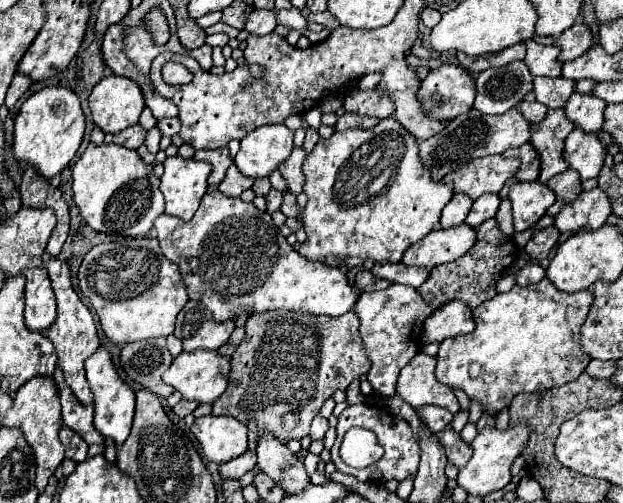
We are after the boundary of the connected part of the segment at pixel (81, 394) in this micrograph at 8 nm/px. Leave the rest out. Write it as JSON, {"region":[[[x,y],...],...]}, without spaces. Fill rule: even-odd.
{"region":[[[47,254],[43,256],[43,264],[47,266],[47,272],[49,272],[49,278],[51,278],[51,284],[53,284],[53,292],[57,296],[57,320],[53,322],[53,326],[49,330],[43,332],[43,336],[49,338],[53,342],[53,346],[55,346],[57,364],[63,370],[65,384],[73,390],[75,398],[81,404],[91,404],[93,402],[93,394],[91,394],[89,384],[85,380],[85,360],[91,354],[95,354],[95,350],[99,350],[99,346],[101,346],[99,336],[97,336],[97,328],[95,328],[95,322],[93,322],[93,316],[91,316],[89,308],[79,300],[77,292],[71,286],[69,266],[65,262],[61,262],[59,258],[49,258]]]}

